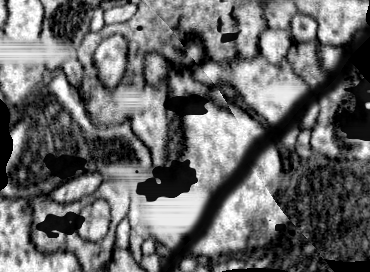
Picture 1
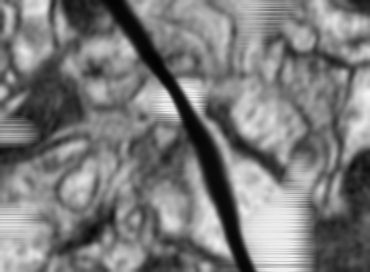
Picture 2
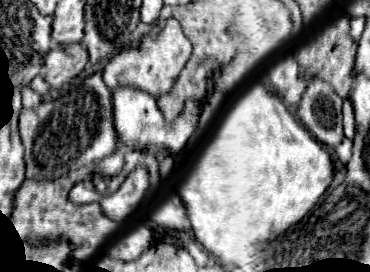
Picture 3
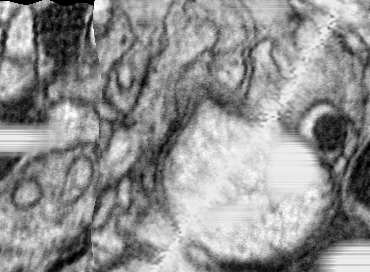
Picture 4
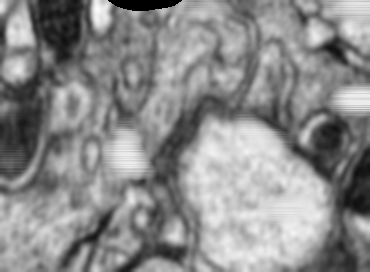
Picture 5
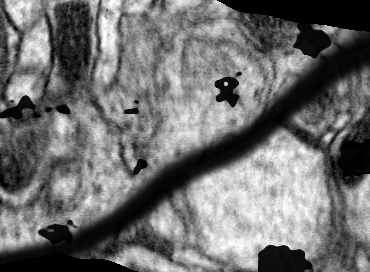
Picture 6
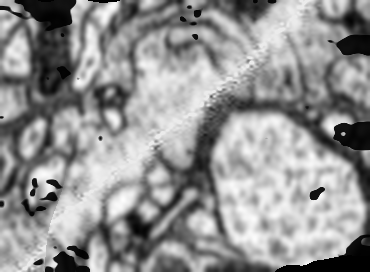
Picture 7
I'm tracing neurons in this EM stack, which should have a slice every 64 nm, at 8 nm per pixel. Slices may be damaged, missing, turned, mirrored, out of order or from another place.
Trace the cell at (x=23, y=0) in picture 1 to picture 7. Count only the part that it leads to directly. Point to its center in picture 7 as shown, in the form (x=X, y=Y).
(x=15, y=62)

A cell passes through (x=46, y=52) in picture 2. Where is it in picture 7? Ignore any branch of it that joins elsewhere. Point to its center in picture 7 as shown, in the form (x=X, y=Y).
(x=9, y=101)

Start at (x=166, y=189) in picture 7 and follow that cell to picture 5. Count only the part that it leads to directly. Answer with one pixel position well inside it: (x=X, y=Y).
(x=140, y=220)

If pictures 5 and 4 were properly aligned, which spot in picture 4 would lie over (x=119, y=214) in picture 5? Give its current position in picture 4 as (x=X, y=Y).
(x=107, y=210)

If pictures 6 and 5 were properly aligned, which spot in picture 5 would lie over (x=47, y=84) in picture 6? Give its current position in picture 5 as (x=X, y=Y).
(x=39, y=65)

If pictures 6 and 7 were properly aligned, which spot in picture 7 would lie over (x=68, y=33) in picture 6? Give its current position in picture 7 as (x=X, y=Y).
(x=47, y=38)

